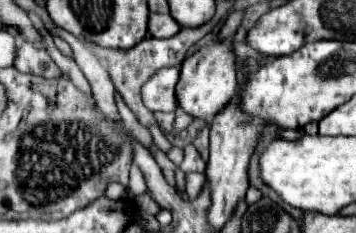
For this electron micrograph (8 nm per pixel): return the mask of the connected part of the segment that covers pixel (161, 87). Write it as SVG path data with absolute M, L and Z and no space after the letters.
M164 67L156 71L144 85L142 85L142 103L150 111L174 111L176 97L174 87L178 83L178 69Z

